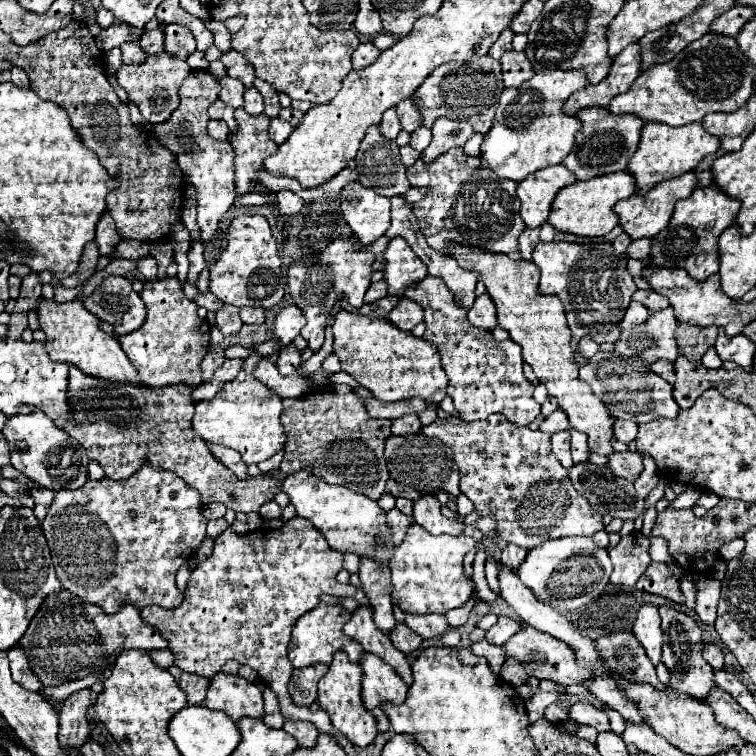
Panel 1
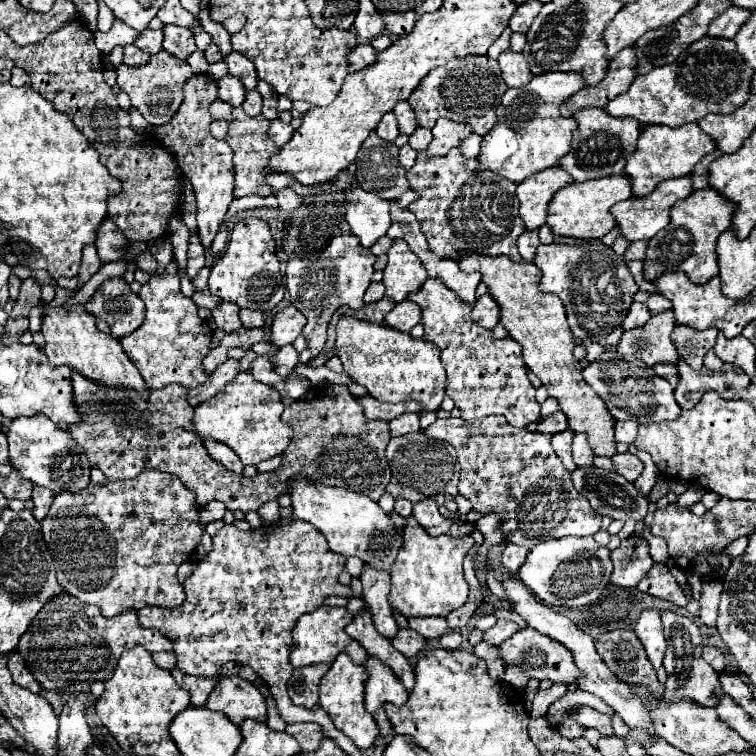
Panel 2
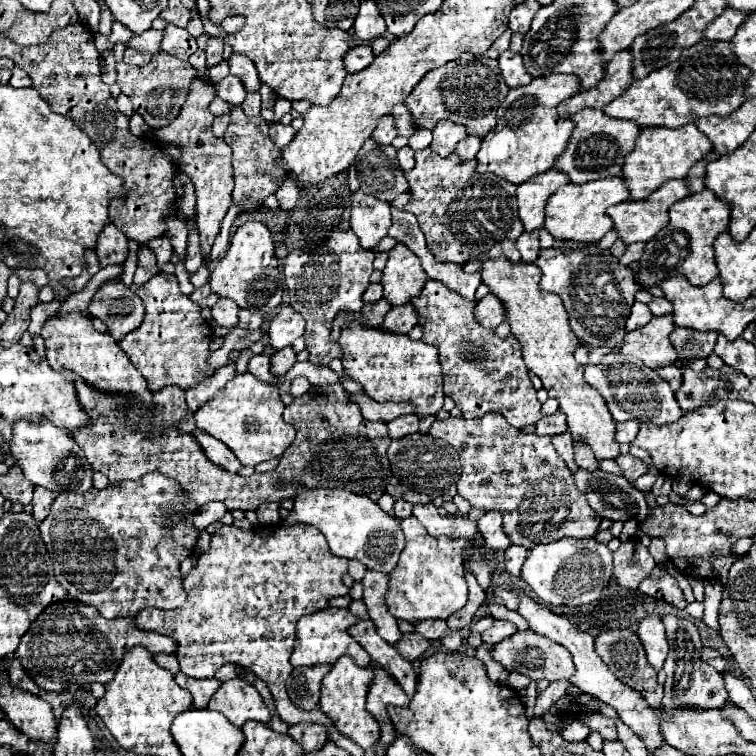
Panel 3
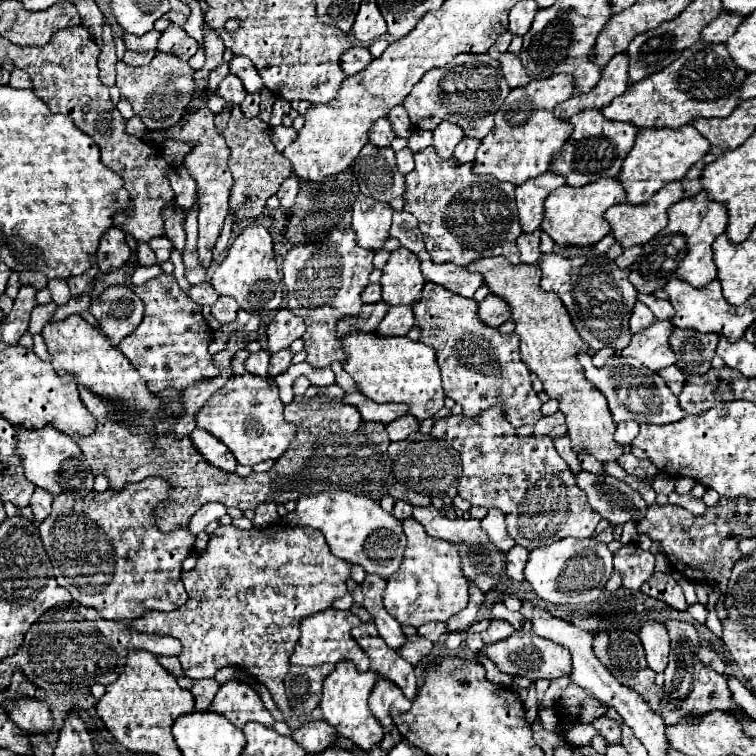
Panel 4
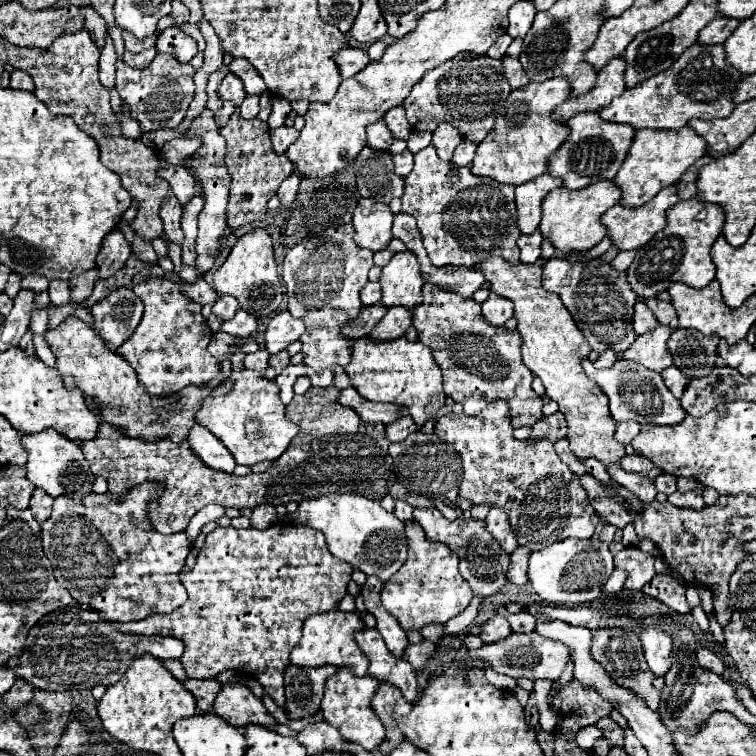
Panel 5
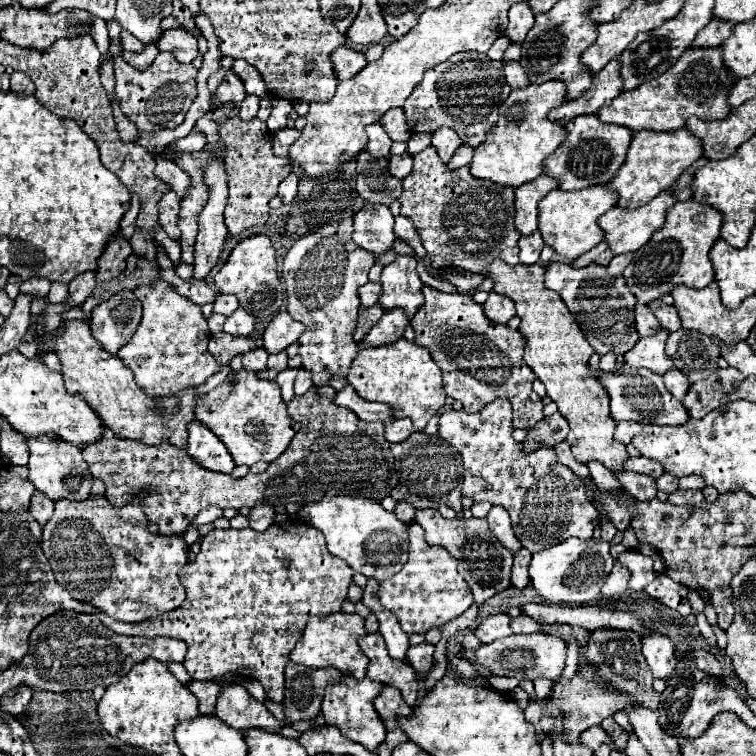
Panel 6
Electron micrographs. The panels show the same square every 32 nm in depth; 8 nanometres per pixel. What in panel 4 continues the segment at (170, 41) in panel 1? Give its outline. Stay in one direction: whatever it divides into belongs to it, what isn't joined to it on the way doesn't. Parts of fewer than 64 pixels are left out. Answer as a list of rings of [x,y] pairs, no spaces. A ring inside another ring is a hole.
[[[170,24],[158,40],[158,52],[174,54],[184,62],[188,62],[196,54],[196,50],[198,50],[196,40],[190,38],[180,26],[174,26],[174,24]]]

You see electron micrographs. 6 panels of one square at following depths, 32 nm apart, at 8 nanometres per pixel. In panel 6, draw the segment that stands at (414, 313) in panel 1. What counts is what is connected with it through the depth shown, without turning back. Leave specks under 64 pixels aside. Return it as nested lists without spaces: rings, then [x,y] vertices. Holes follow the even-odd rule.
[[[394,308],[384,312],[384,316],[370,328],[370,332],[364,336],[362,344],[364,346],[384,346],[384,344],[392,344],[396,340],[402,338],[404,328],[408,326],[408,316]]]

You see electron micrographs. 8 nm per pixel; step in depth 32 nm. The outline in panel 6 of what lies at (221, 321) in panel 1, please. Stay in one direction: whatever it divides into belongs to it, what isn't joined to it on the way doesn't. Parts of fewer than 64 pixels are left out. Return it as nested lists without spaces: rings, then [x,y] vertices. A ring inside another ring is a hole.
[[[218,294],[214,300],[214,312],[230,316],[238,308],[238,298],[234,294]]]

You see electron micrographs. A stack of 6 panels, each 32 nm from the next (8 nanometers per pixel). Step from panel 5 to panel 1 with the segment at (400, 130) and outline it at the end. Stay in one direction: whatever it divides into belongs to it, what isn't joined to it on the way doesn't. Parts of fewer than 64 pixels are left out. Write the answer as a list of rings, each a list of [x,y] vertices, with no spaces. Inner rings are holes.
[[[408,98],[400,104],[396,104],[396,114],[398,114],[398,120],[400,120],[400,126],[404,132],[412,134],[416,128],[420,128],[420,110],[416,108],[416,104]]]

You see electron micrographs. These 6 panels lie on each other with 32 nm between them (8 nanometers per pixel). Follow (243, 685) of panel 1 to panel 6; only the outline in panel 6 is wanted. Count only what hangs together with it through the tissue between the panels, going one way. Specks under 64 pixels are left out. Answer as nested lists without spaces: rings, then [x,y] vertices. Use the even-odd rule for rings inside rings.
[[[232,684],[220,692],[216,716],[236,730],[264,728],[266,732],[278,734],[282,728],[282,724],[268,712],[268,708],[254,700],[248,690],[238,684]]]

